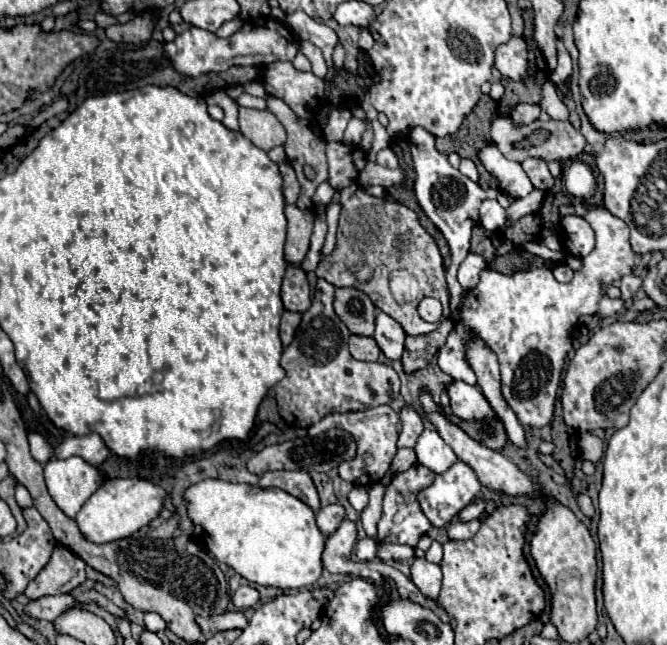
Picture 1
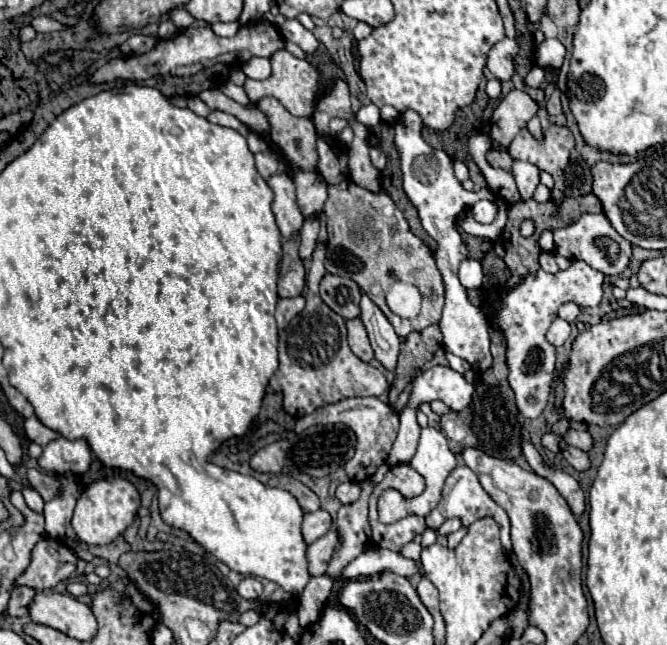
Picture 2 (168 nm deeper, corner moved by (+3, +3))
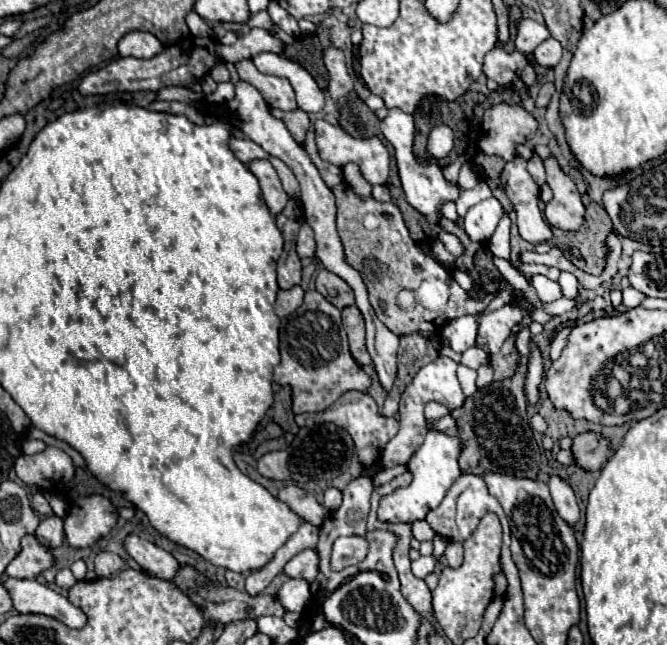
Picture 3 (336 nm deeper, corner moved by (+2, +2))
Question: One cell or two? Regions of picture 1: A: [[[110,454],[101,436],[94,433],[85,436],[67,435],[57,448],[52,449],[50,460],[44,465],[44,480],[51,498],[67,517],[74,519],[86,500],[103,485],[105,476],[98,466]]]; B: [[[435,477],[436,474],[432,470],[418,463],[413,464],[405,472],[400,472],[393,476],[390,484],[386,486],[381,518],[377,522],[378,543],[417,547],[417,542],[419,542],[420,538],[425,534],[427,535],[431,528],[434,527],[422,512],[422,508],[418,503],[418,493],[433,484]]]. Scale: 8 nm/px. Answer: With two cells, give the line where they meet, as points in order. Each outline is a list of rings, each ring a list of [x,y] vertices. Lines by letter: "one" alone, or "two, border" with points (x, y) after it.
A: two, border (50, 459), (80, 456), (88, 463), (97, 467)
B: one

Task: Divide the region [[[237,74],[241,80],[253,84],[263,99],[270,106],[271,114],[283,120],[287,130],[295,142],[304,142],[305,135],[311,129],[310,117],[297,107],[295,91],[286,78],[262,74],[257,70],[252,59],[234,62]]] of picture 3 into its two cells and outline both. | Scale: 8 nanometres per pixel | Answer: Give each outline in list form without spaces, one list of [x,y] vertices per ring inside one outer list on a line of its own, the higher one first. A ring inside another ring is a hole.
[[[252,59],[234,62],[237,74],[241,80],[253,84],[270,108],[290,111],[297,108],[295,91],[286,78],[262,74],[257,70]]]
[[[270,108],[271,114],[274,114],[275,118],[283,120],[287,130],[291,133],[291,136],[295,139],[295,142],[304,142],[305,135],[309,129],[311,129],[310,117],[307,112],[304,112],[300,108],[295,110],[281,111],[278,109]]]

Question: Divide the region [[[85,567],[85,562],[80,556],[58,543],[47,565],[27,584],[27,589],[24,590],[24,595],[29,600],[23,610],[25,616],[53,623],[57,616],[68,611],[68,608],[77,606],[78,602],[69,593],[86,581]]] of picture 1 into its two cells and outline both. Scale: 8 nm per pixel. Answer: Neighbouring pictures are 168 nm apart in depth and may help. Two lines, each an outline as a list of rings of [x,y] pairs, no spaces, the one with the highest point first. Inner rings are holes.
[[[58,543],[53,553],[51,553],[51,558],[49,558],[47,565],[27,584],[24,595],[28,600],[36,600],[36,598],[41,598],[41,596],[57,596],[70,593],[86,581],[85,567],[85,562],[80,556],[77,556],[75,552],[71,552],[69,548],[65,548],[65,546]]]
[[[60,594],[57,596],[41,596],[36,600],[29,600],[25,605],[23,612],[25,616],[54,622],[54,620],[68,608],[77,606],[78,602],[69,594]]]

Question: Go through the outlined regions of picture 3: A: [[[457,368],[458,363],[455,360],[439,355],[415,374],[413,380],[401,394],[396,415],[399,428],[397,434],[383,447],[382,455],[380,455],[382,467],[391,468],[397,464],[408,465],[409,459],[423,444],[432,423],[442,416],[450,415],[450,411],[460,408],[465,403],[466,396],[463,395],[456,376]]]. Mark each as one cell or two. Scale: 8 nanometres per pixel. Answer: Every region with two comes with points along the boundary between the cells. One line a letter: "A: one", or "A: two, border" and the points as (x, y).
A: two, border (450, 410), (442, 403), (429, 401), (424, 406), (423, 416), (425, 422), (430, 426)

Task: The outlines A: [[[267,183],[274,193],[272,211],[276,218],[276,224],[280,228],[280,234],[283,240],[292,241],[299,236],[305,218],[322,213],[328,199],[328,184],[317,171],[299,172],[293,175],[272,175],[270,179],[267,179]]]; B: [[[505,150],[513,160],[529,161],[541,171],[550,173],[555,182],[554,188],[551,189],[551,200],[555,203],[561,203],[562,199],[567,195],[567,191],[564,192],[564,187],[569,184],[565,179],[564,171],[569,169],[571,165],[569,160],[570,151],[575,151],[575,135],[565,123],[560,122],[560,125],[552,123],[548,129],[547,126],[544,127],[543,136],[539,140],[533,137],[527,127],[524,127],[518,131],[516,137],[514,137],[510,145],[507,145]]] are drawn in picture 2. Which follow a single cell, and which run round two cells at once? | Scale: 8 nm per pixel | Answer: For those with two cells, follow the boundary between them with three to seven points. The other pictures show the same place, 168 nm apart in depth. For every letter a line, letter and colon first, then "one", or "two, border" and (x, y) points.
A: two, border (292, 175), (296, 202), (299, 210), (305, 217)
B: one

